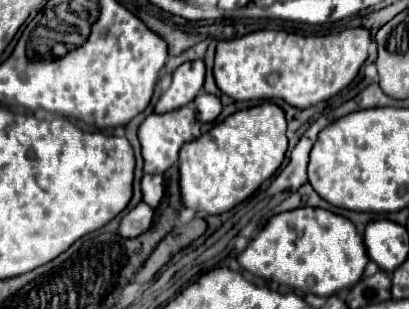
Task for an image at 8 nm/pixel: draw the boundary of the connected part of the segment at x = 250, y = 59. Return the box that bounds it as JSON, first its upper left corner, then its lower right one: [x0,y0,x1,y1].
[214,28,370,108]

